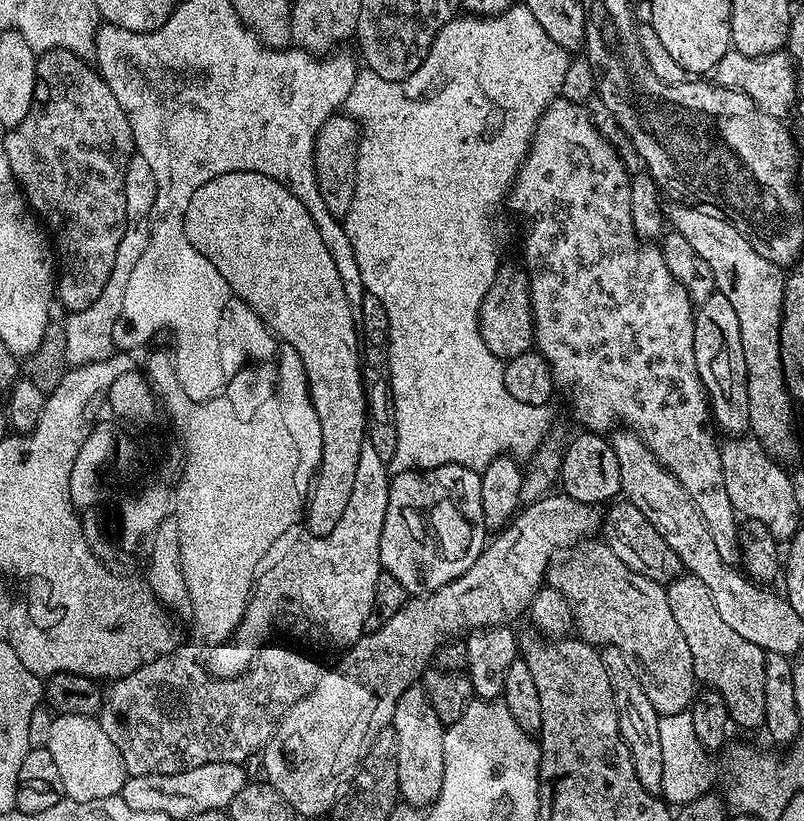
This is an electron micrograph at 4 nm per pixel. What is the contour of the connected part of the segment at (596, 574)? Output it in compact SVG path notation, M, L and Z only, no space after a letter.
M585 538L579 544L572 545L559 558L553 559L548 565L546 580L566 598L572 611L575 631L580 631L577 632L579 639L587 640L593 646L629 646L628 644L636 640L634 660L641 669L644 667L648 671L646 687L656 712L659 712L661 716L669 716L689 711L698 692L698 681L694 674L694 658L690 658L690 646L686 646L686 638L683 637L682 630L674 619L674 613L670 610L668 589L665 585L630 570L614 554L611 546L600 538Z

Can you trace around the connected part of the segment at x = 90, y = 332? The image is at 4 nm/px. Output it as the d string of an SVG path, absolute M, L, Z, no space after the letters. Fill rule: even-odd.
M139 154L133 155L132 161L126 166L124 193L126 194L124 233L122 242L118 242L118 252L114 254L114 268L110 270L106 286L102 286L102 294L98 294L98 298L89 308L71 313L64 320L66 358L73 368L86 366L90 362L102 362L112 356L113 327L115 320L122 316L122 297L126 294L126 281L130 279L130 270L134 270L138 258L142 258L142 253L146 251L148 225L154 206L156 187L154 174L150 174L150 166L146 166L146 158L142 158Z

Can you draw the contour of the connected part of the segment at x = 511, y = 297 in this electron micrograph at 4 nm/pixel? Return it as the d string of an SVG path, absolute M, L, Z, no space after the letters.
M501 263L497 267L494 282L490 282L490 290L486 290L486 298L482 298L478 326L482 334L482 342L486 342L490 354L494 354L501 362L518 358L518 354L533 351L536 335L532 321L528 273L519 263Z

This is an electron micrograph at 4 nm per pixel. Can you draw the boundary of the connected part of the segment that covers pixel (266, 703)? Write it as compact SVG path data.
M261 647L248 665L248 670L241 676L231 676L228 680L223 680L221 676L213 676L203 663L195 664L188 656L176 656L177 654L169 654L159 656L154 662L150 662L146 666L142 666L138 670L134 670L134 674L126 674L122 678L111 681L104 688L104 697L102 698L102 706L100 707L100 715L98 717L102 730L106 730L110 742L114 742L114 746L118 746L118 754L122 754L122 762L124 763L124 771L128 776L141 776L142 774L178 774L182 770L190 770L194 766L206 766L210 762L230 762L231 764L243 765L244 760L248 760L252 755L263 753L264 748L270 742L270 738L276 732L276 727L284 721L285 714L293 708L298 702L302 702L302 698L306 698L306 694L310 694L310 690L314 690L314 686L318 686L322 675L322 667L311 660L310 655L301 652L299 656L293 655L293 647L285 648L267 648Z

